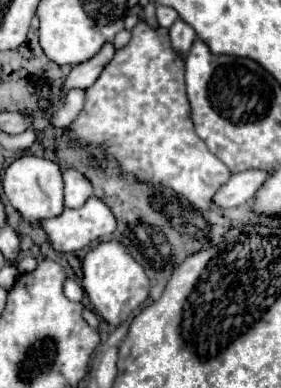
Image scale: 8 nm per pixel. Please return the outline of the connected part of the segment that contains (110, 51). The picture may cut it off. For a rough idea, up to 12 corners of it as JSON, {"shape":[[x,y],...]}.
{"shape":[[107,41],[95,57],[71,69],[65,91],[89,89],[115,55]]}

